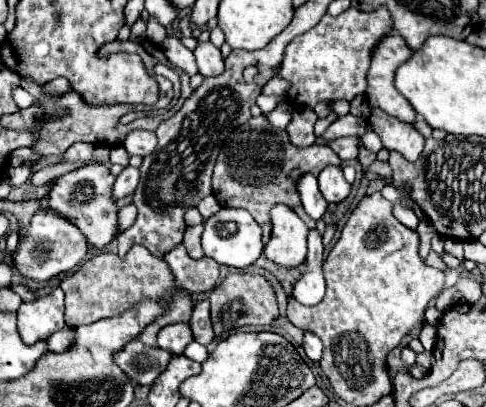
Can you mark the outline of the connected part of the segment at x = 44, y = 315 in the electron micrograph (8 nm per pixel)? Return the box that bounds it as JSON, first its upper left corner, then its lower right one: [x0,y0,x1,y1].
[18,291,64,345]

